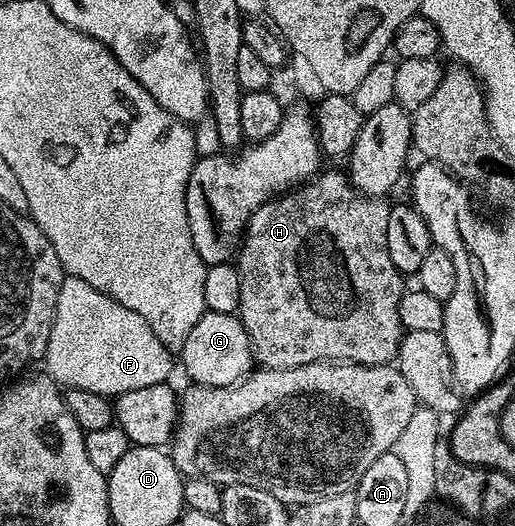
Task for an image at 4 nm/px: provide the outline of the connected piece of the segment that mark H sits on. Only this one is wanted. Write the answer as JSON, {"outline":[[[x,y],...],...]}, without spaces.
{"outline":[[[324,169],[303,185],[281,194],[277,198],[268,200],[248,218],[248,225],[244,229],[238,254],[234,259],[236,272],[242,281],[242,297],[240,298],[238,318],[250,337],[255,362],[261,368],[273,367],[285,371],[286,369],[294,369],[298,365],[310,365],[325,361],[365,363],[368,367],[378,367],[391,364],[395,360],[396,351],[400,347],[400,338],[404,336],[405,332],[398,317],[398,305],[406,290],[406,284],[404,284],[406,279],[400,274],[394,261],[390,261],[390,253],[386,249],[386,225],[388,224],[390,207],[384,202],[383,198],[360,194],[343,170],[327,171]]]}

